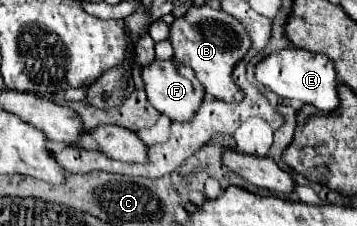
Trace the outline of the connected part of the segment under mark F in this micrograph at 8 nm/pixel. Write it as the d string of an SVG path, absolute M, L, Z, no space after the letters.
M155 59L149 65L141 67L141 79L145 83L145 93L147 93L147 101L163 115L167 115L173 121L187 121L191 119L191 115L197 111L197 107L203 101L203 87L201 83L195 79L191 67L177 63L173 59Z

